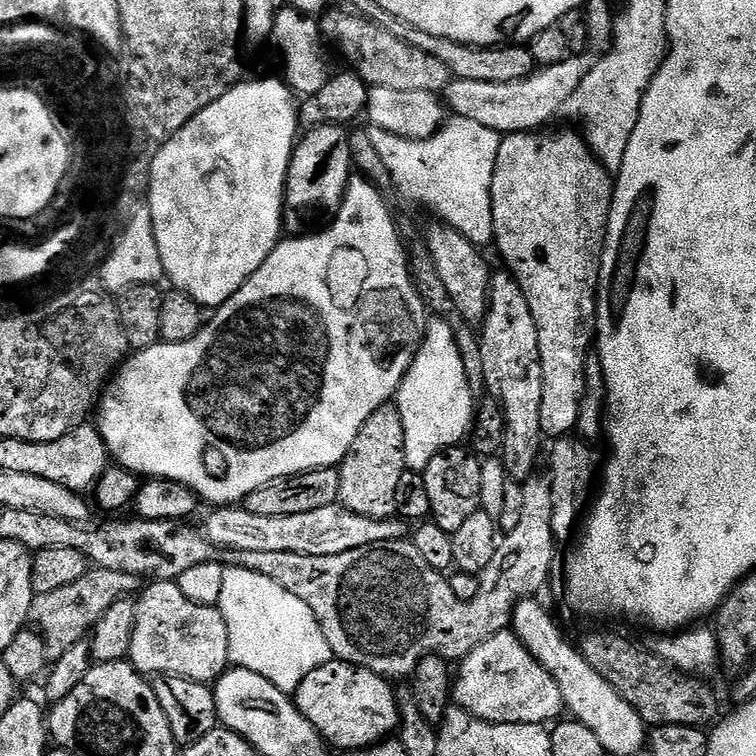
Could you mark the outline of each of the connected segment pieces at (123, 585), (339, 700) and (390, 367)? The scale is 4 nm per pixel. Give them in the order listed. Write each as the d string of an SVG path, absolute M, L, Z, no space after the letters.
M93 567L82 578L78 578L78 582L70 582L70 586L54 590L54 594L33 595L28 619L31 627L43 638L49 661L55 662L59 656L66 654L66 650L70 650L70 646L74 646L74 642L85 639L98 618L102 618L102 614L106 614L106 610L110 610L116 600L131 597L139 593L141 588L139 576Z
M333 658L318 666L318 670L306 674L296 687L294 703L333 749L368 748L389 739L400 727L393 685L385 677L344 660Z
M360 174L353 175L348 181L348 188L344 191L344 201L339 212L332 217L327 226L321 227L319 230L306 235L295 238L281 239L275 250L266 258L266 262L253 274L238 291L233 294L225 304L221 304L219 308L211 313L210 319L201 328L200 332L194 338L190 338L186 342L174 342L169 344L161 342L159 344L151 344L149 348L142 348L133 351L131 355L125 359L124 363L116 369L114 375L109 379L99 401L98 411L94 416L94 423L100 429L102 438L106 442L111 459L115 461L121 468L128 468L130 471L139 474L144 478L155 478L158 480L173 480L179 484L185 484L191 492L195 492L201 501L209 500L212 506L236 506L246 499L254 490L258 490L258 486L266 486L266 482L274 482L278 478L286 478L287 476L297 476L303 472L309 472L315 468L334 468L342 464L344 456L350 450L351 443L357 438L358 432L362 429L363 423L370 418L372 412L378 410L381 406L389 403L395 397L396 391L399 390L400 384L404 381L404 375L410 370L410 366L414 362L414 358L418 354L418 350L424 341L424 335L428 329L428 321L430 312L424 307L422 298L419 297L418 290L411 278L411 270L408 264L408 252L405 251L405 243L400 240L397 221L392 216L392 212L388 209L389 201L386 197L371 183Z

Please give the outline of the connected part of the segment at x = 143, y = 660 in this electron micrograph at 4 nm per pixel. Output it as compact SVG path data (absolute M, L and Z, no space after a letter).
M152 580L139 593L136 600L136 617L134 618L134 638L130 642L128 660L142 674L157 676L181 676L199 684L211 685L220 679L230 667L228 651L230 638L226 618L219 607L202 606L198 602L190 602L186 594L182 594L179 583L174 580Z

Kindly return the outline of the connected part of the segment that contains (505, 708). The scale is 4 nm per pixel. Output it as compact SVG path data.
M511 630L486 638L482 646L459 661L454 672L452 698L455 707L491 724L547 725L548 720L559 721L566 712L562 690L550 670L534 658L534 654Z

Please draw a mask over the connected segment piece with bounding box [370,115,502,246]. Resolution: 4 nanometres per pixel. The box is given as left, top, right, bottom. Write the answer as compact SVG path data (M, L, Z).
M458 115L445 119L439 130L425 140L407 140L381 128L372 128L370 133L382 161L393 176L399 195L404 195L406 199L413 200L416 204L425 204L436 215L433 217L437 221L458 230L471 244L485 246L484 244L493 243L490 182L494 178L494 162L498 158L501 133L490 130L490 126L481 126L478 122L470 122L470 118Z

